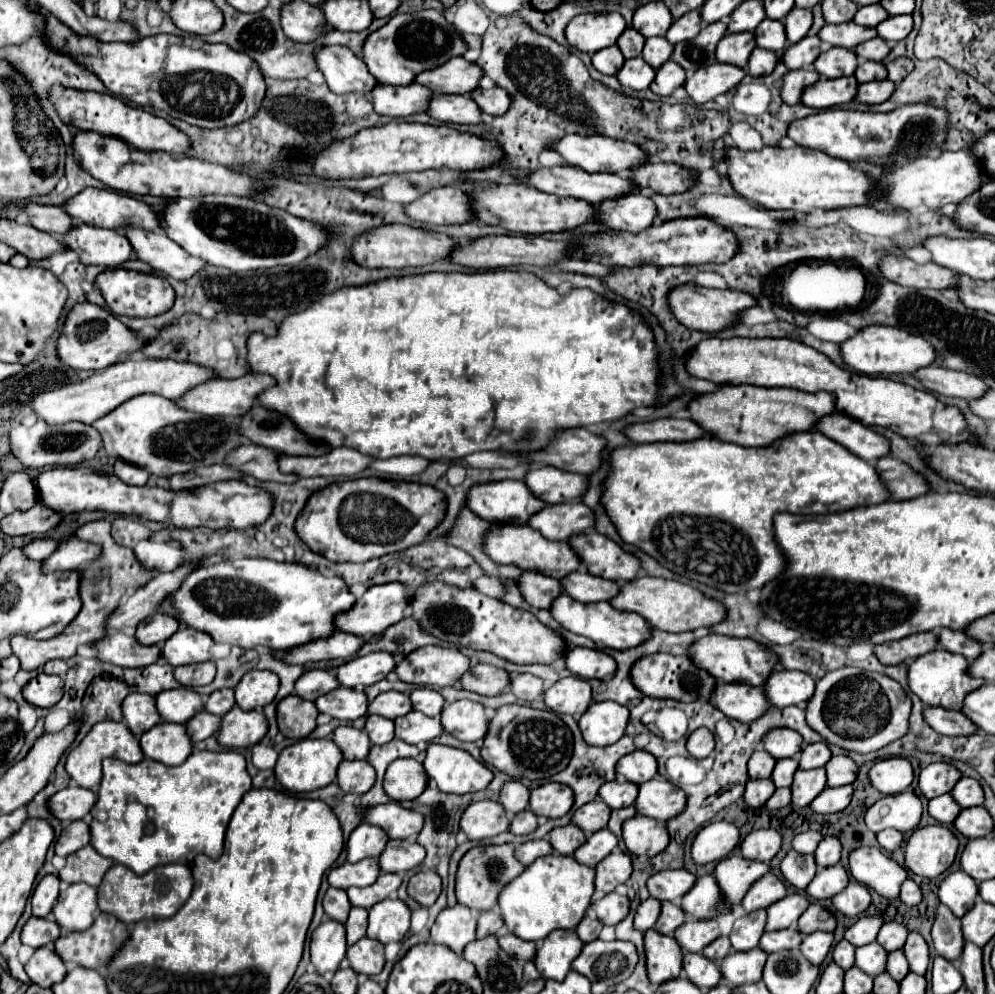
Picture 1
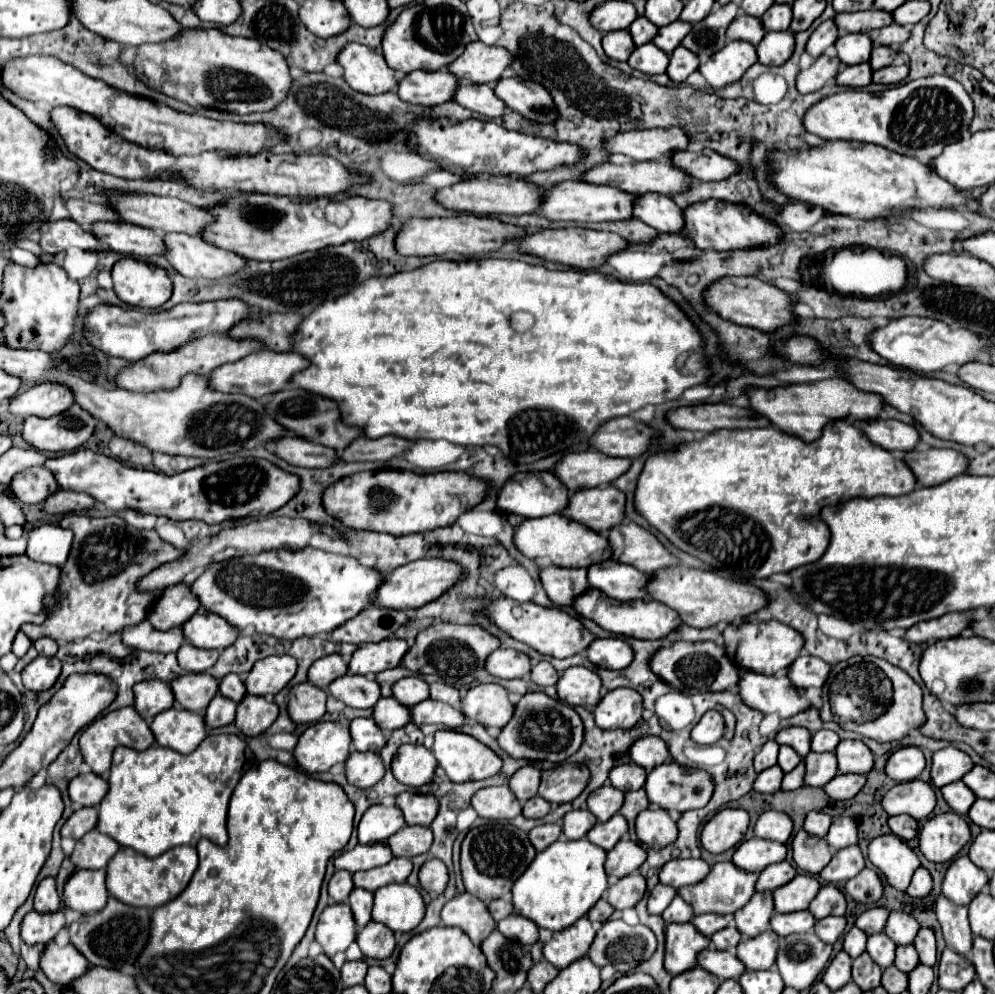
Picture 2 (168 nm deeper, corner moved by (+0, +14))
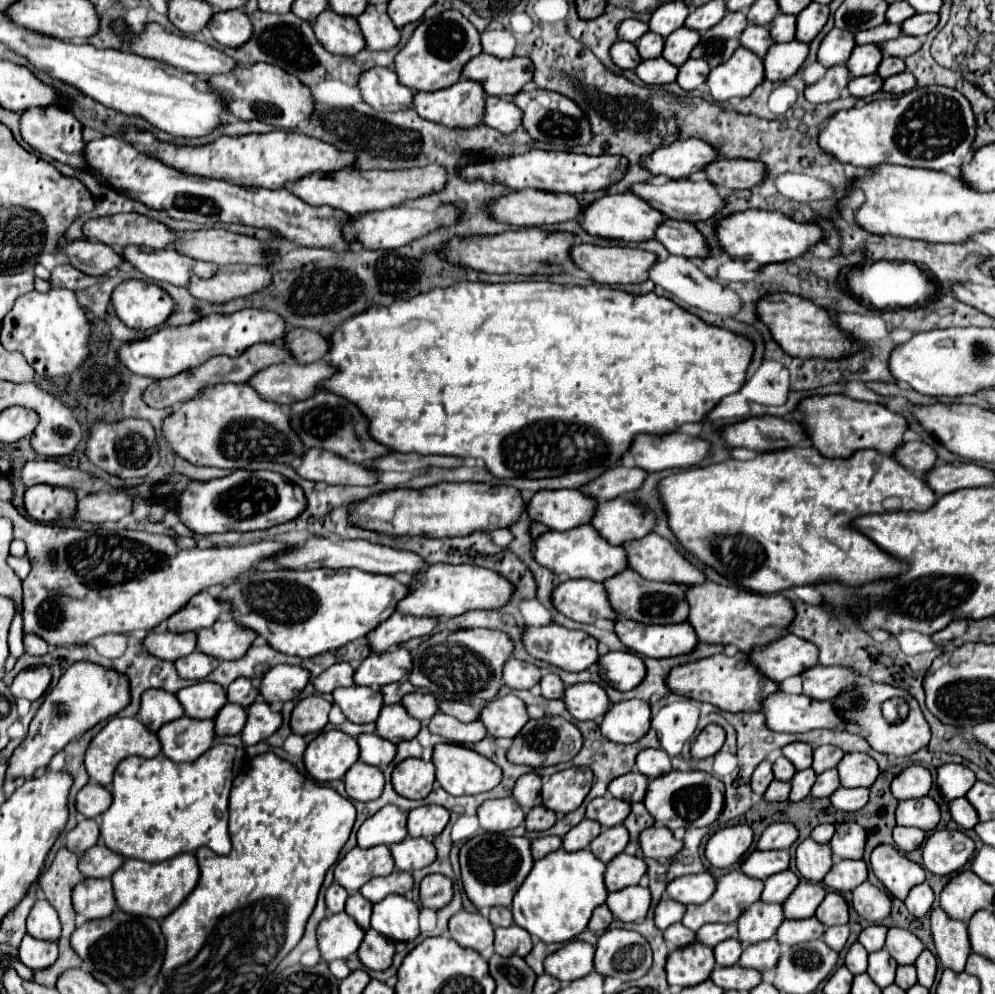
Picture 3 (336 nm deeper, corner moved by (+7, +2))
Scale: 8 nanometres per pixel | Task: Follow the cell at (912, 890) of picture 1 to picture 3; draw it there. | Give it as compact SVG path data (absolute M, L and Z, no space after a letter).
M923 882L923 884L913 886L909 896L905 898L905 906L913 916L917 916L917 918L925 916L933 906L933 890L929 888L929 884Z

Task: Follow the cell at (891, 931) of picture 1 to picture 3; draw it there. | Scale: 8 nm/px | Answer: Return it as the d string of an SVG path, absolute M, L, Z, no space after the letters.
M889 928L885 950L895 958L897 964L915 964L923 950L923 944L915 934L903 928Z

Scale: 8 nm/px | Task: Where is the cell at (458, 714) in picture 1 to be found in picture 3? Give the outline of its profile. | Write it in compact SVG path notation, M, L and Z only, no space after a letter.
M507 694L487 702L479 714L479 720L485 724L489 736L513 738L525 726L529 716L525 704L517 696Z

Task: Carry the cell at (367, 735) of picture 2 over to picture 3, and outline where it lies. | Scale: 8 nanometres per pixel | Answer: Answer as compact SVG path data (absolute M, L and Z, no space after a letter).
M361 734L357 736L357 744L361 748L359 760L377 768L385 768L397 752L397 746L393 742L383 740L377 734Z

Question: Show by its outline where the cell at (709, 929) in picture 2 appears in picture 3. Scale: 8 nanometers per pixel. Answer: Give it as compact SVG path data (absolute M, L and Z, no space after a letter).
M705 924L703 928L699 928L697 932L697 940L709 948L713 948L715 944L727 940L727 938L735 938L737 936L737 924Z

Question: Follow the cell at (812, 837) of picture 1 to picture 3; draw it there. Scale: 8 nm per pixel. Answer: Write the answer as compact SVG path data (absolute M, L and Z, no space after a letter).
M821 824L821 826L813 828L813 832L811 832L811 838L813 838L815 842L827 844L827 842L833 838L833 832L835 832L833 824Z

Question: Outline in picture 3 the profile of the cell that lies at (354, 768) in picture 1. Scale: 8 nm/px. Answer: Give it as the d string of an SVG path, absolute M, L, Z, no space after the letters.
M363 762L353 764L353 768L349 768L349 772L345 774L345 790L353 800L369 802L379 798L383 792L383 784L385 778L381 770Z

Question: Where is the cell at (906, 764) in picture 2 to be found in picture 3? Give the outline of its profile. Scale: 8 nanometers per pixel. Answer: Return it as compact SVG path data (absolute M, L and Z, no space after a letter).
M911 764L905 770L901 770L899 776L891 782L891 792L897 800L909 800L909 798L921 798L929 792L933 784L931 772L923 768L921 764Z

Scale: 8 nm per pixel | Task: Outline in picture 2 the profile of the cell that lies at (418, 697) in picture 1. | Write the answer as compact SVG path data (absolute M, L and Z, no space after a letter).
M430 684L430 696L434 700L440 700L440 702L446 702L454 708L460 708L460 692L458 688L454 686L448 686L448 684Z

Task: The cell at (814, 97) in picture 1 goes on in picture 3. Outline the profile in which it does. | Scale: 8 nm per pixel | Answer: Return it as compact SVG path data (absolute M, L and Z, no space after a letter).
M873 74L873 76L859 76L859 78L851 78L847 84L847 90L851 96L855 98L865 98L871 96L875 92L881 90L881 76Z

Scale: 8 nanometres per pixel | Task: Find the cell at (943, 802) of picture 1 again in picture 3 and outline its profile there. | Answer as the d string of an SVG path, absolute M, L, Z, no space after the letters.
M967 798L949 800L949 812L951 812L951 818L963 828L973 828L979 822L977 810L969 804Z

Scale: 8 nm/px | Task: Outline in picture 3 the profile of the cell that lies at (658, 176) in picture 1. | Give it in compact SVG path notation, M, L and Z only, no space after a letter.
M719 158L713 164L707 164L703 172L707 174L707 180L713 182L721 192L729 192L759 184L765 176L765 166L755 160Z

